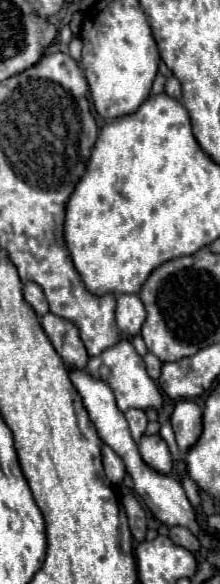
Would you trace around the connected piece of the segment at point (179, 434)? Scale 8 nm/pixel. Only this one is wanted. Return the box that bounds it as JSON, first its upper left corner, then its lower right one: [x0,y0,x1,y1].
[170,401,202,453]

